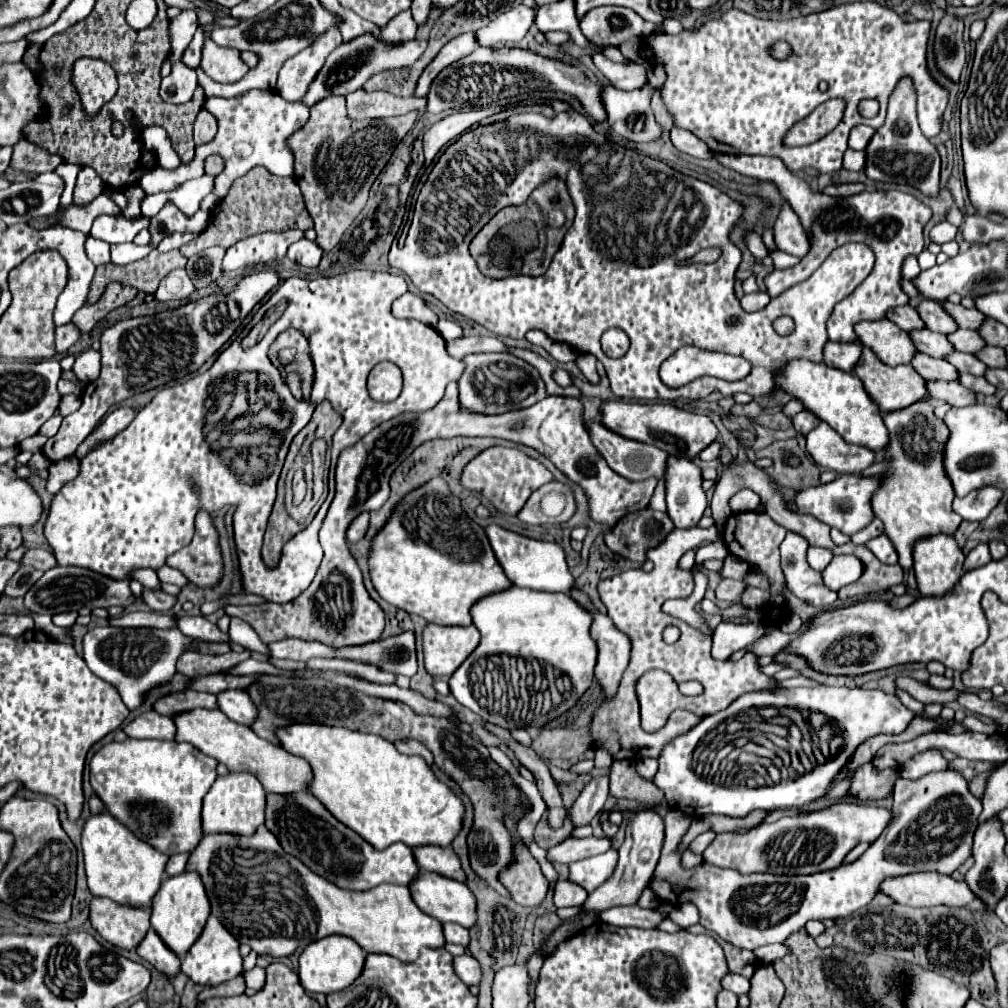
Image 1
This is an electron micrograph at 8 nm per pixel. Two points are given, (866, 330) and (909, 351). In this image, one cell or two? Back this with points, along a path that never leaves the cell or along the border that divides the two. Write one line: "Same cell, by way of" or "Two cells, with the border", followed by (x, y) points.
Same cell, by way of (877, 343)

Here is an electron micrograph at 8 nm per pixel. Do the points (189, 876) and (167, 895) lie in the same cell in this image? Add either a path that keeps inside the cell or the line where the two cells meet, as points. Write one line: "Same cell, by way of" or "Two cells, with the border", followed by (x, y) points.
Same cell, by way of (165, 894)

